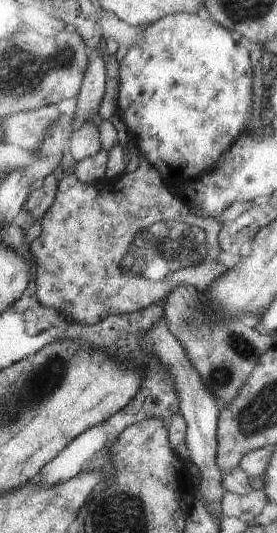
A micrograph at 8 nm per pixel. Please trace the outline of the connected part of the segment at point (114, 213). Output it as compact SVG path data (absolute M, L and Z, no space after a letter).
M131 140L127 144L127 150L128 152L136 152L138 155L138 167L133 172L124 172L123 175L116 178L113 186L102 182L100 185L84 185L75 177L74 173L64 176L57 182L52 204L49 204L49 207L41 216L40 234L29 243L29 251L34 257L36 265L36 279L34 282L37 301L46 308L55 308L67 320L75 321L81 325L96 324L108 314L131 313L132 311L141 310L145 306L155 304L160 299L164 300L177 286L193 286L200 295L206 294L208 284L216 282L218 276L228 272L224 266L220 266L220 260L218 260L221 249L219 248L217 235L222 223L217 216L196 216L192 210L188 210L188 206L182 200L178 200L173 195L169 185L162 180L159 172L146 162L144 156L140 156L140 152Z

